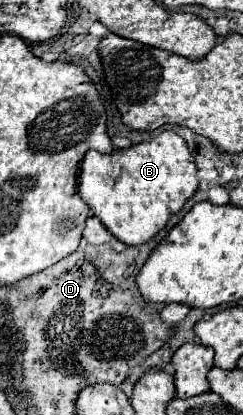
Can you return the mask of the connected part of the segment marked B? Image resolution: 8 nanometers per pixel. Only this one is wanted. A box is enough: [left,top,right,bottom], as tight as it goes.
[78,131,200,245]

